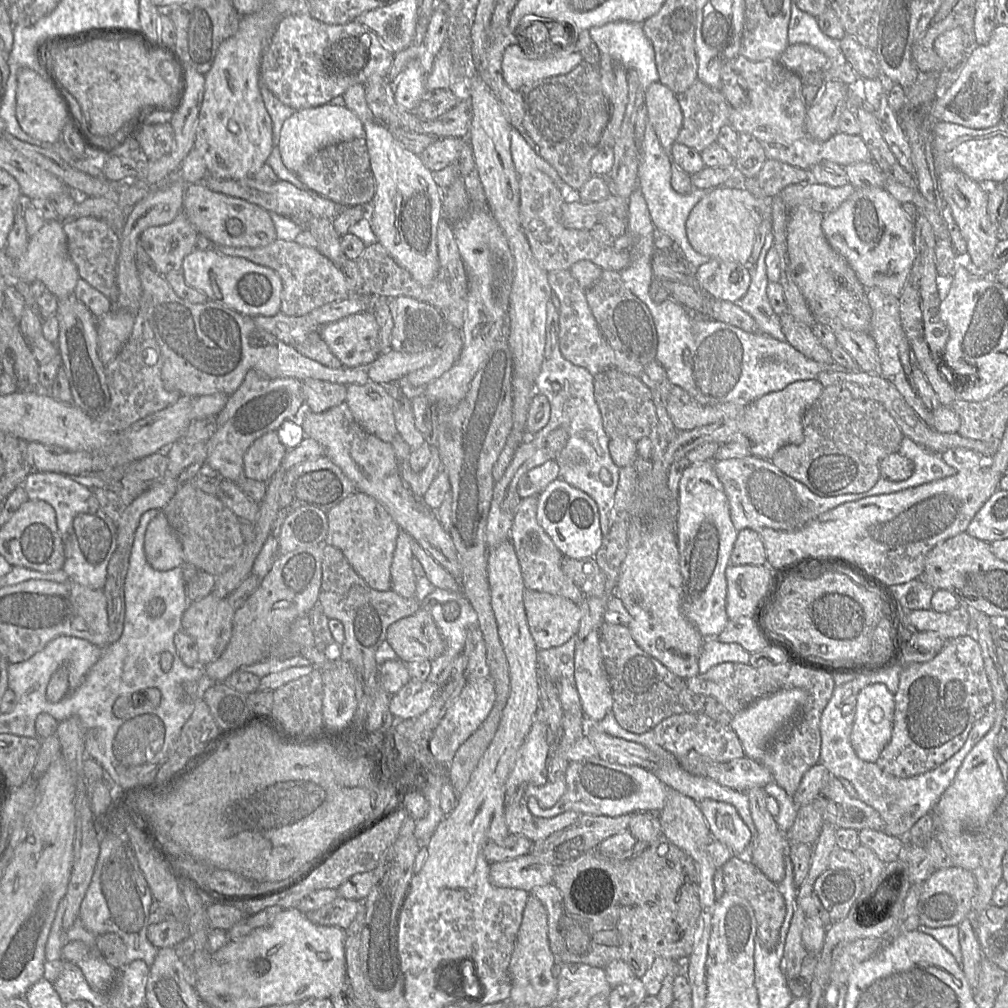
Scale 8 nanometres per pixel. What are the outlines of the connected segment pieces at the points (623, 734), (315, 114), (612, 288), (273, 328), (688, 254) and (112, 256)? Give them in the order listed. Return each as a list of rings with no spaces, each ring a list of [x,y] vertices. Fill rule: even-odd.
[[[609,710],[605,717],[597,722],[593,722],[596,725],[596,728],[611,735],[614,737],[622,738],[628,741],[633,741],[636,743],[640,743],[645,746],[655,757],[656,759],[656,768],[653,773],[662,781],[668,788],[673,788],[682,794],[692,798],[696,803],[699,803],[705,799],[712,799],[720,802],[726,802],[735,807],[738,814],[745,822],[745,824],[750,829],[752,838],[749,845],[741,852],[737,857],[746,862],[752,862],[752,852],[755,846],[755,840],[757,839],[757,830],[754,824],[754,821],[751,816],[750,812],[750,805],[749,805],[749,798],[746,791],[739,791],[732,789],[730,787],[723,786],[713,779],[708,777],[701,777],[691,775],[690,773],[686,772],[682,769],[679,764],[677,758],[671,754],[670,752],[666,751],[663,747],[661,747],[655,740],[655,734],[653,730],[644,732],[644,733],[634,733],[628,731],[621,727],[617,722],[612,710]]]
[[[325,104],[295,111],[283,123],[277,148],[286,168],[297,174],[321,148],[356,138],[365,138],[363,123],[356,114],[346,106]]]
[[[602,270],[598,280],[585,293],[597,325],[614,352],[613,368],[639,378],[657,352],[656,328],[648,307],[625,287],[620,273],[614,270]]]
[[[281,312],[274,316],[255,316],[254,323],[274,335],[283,343],[296,349],[312,332],[320,327],[310,316],[286,316]]]
[[[647,118],[644,136],[638,148],[638,187],[645,199],[654,228],[671,236],[683,259],[696,270],[710,258],[697,253],[690,245],[686,235],[686,221],[694,206],[714,189],[693,187],[688,194],[681,195],[671,186],[671,174],[670,159]]]
[[[96,217],[61,221],[67,236],[68,252],[77,266],[79,277],[115,303],[118,296],[116,269],[120,250],[118,234],[103,219]]]

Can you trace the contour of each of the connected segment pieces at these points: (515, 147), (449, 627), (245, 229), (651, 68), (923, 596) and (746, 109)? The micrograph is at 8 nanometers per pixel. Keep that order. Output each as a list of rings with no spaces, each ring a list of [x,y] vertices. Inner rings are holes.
[[[514,127],[511,129],[511,154],[514,168],[519,175],[539,170],[553,180],[563,193],[563,199],[572,197],[573,190],[568,187],[557,171],[530,146],[522,134]]]
[[[435,588],[421,602],[421,607],[430,612],[441,636],[445,642],[444,652],[431,660],[431,671],[427,681],[438,682],[440,673],[451,663],[451,661],[463,652],[468,630],[479,627],[477,614],[470,601],[463,592],[452,592]]]
[[[203,182],[187,185],[182,211],[212,246],[256,248],[276,240],[275,227],[268,211],[246,200],[211,191]]]
[[[615,21],[602,26],[589,29],[590,36],[599,48],[602,55],[608,55],[619,62],[627,72],[635,70],[638,74],[640,84],[646,91],[654,82],[659,81],[659,75],[655,63],[653,46],[643,31],[643,23]]]
[[[913,579],[907,583],[889,586],[899,605],[906,611],[930,610],[931,599],[935,592],[932,586]]]
[[[739,54],[734,59],[737,72],[743,77],[748,101],[744,106],[732,108],[729,124],[738,133],[755,137],[763,146],[768,159],[778,160],[804,170],[828,160],[846,167],[856,162],[872,162],[871,153],[859,135],[838,132],[826,141],[813,139],[805,127],[807,106],[802,94],[802,78],[778,61],[751,61]]]

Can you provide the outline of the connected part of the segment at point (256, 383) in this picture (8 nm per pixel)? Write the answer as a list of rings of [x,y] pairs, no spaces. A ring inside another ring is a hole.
[[[250,369],[239,388],[228,397],[226,405],[216,415],[216,430],[206,442],[205,462],[217,471],[222,479],[237,483],[243,476],[243,456],[252,442],[267,432],[276,431],[286,420],[299,419],[304,410],[300,380],[291,377],[269,379]]]

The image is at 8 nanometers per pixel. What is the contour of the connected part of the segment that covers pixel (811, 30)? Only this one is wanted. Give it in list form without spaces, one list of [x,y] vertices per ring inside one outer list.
[[[793,1],[788,25],[788,43],[808,44],[821,51],[829,60],[829,68],[847,62],[840,41],[824,34],[819,28],[817,18],[800,10]]]

